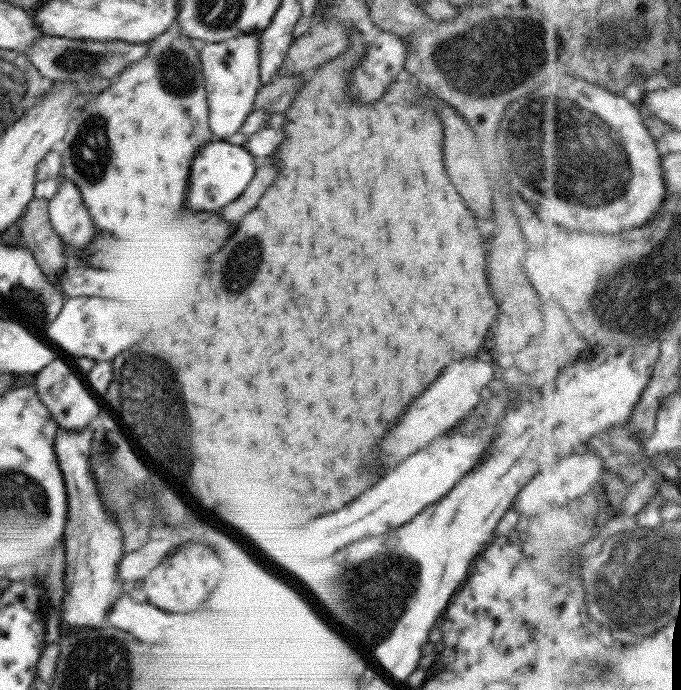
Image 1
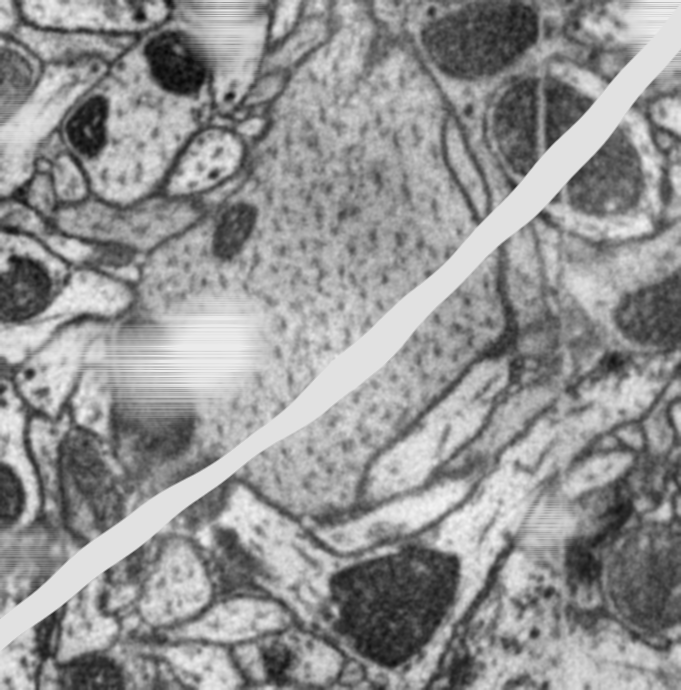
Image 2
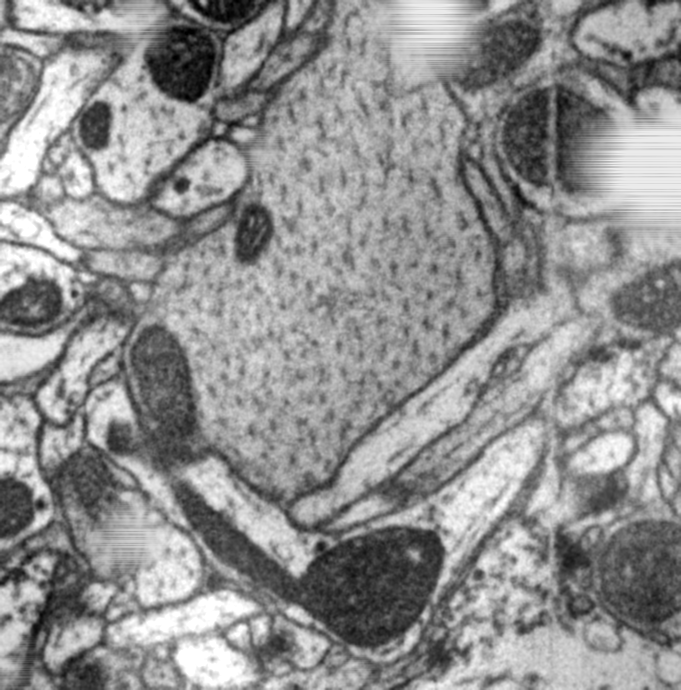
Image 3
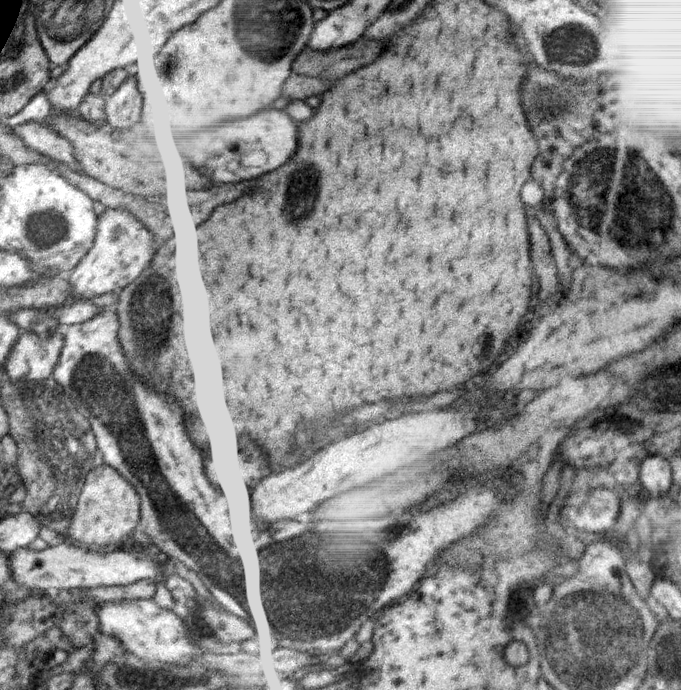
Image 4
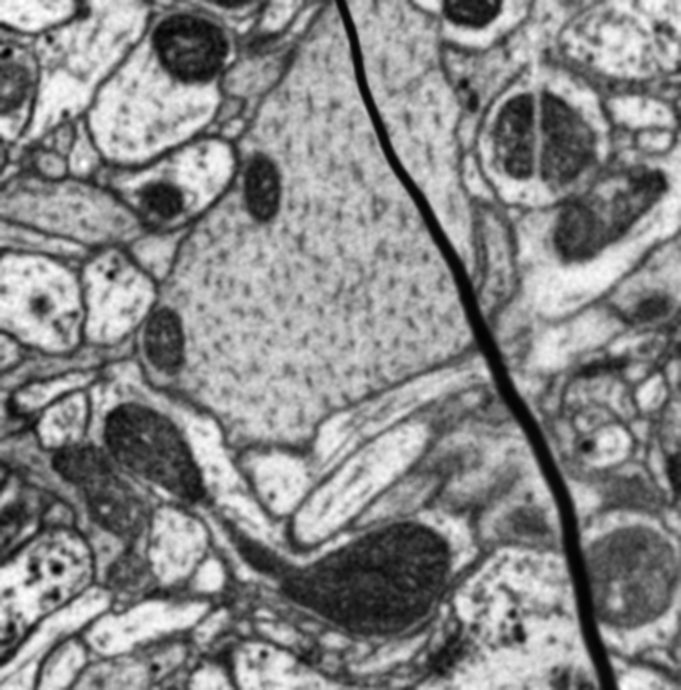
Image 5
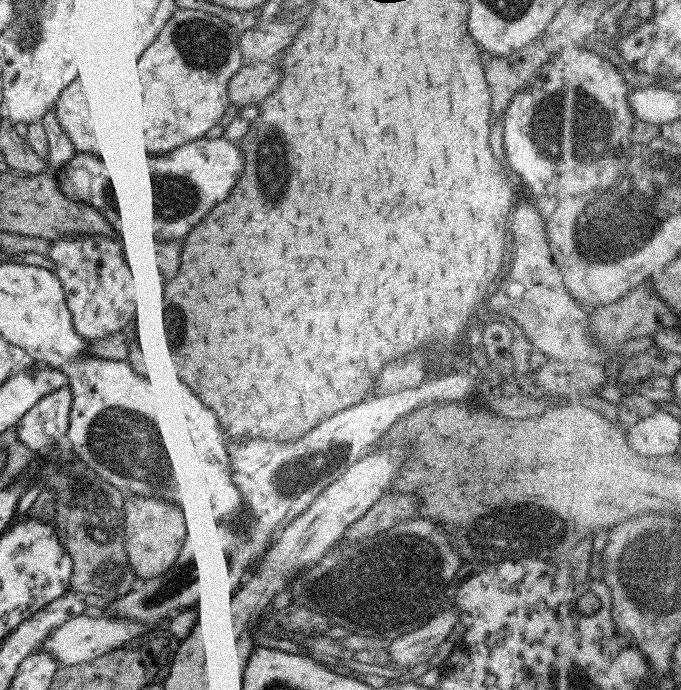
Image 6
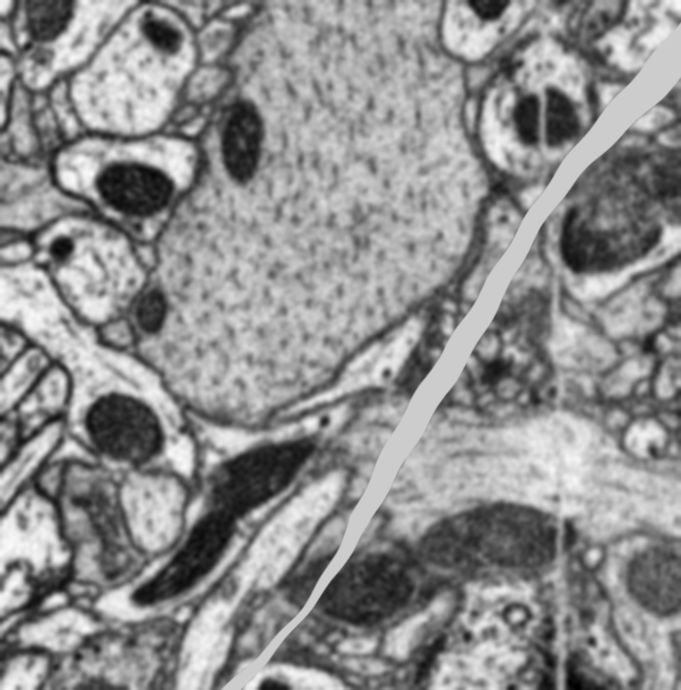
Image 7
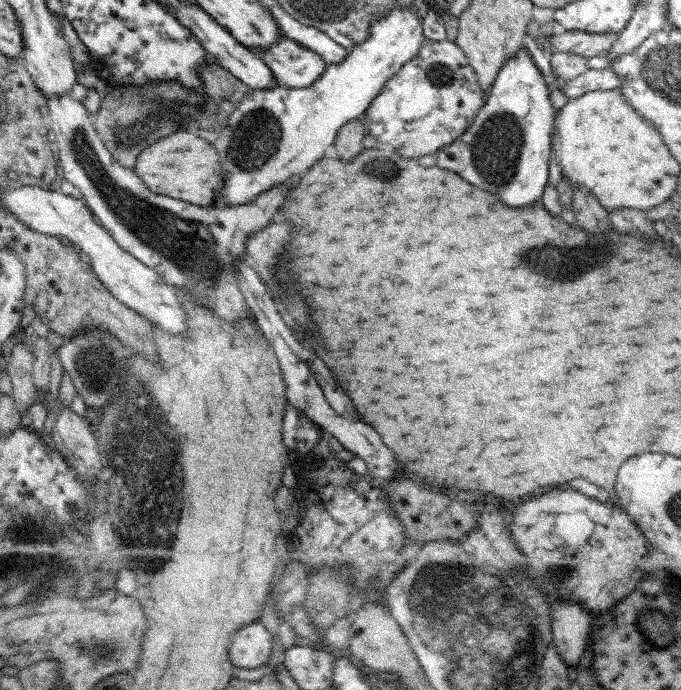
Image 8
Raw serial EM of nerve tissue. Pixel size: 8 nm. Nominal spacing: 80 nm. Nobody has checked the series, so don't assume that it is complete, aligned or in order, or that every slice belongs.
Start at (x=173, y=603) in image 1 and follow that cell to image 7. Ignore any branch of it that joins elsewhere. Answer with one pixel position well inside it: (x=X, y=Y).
(x=152, y=504)

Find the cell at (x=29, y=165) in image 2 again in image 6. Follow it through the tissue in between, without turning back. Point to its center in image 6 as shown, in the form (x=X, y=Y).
(x=66, y=1)

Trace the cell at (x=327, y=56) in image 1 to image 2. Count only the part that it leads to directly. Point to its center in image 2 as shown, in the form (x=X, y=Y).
(x=307, y=36)

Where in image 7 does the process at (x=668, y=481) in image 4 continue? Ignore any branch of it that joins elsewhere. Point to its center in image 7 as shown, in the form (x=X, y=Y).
(x=674, y=373)

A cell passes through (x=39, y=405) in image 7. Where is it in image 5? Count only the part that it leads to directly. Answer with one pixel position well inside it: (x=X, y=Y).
(x=61, y=424)

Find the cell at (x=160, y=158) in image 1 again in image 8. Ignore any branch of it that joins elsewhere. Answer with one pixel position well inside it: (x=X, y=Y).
(x=601, y=144)

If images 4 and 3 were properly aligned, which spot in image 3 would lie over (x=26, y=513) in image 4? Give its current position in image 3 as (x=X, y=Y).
(x=93, y=582)

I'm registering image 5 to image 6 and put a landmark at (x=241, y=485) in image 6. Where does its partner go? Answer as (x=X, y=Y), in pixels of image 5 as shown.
(x=240, y=482)

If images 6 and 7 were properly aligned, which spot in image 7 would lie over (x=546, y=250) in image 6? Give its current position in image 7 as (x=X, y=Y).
(x=539, y=257)

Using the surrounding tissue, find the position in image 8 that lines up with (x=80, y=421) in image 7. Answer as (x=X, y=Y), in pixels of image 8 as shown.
(x=259, y=99)

